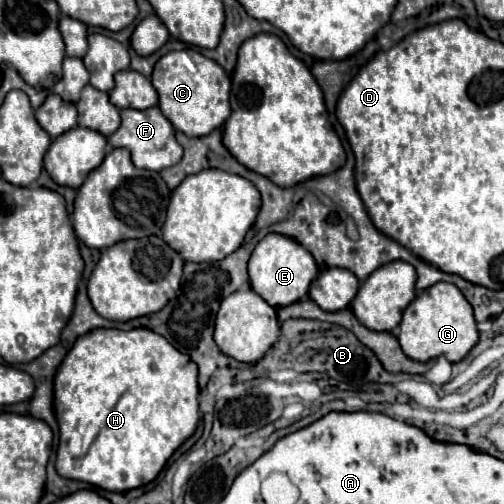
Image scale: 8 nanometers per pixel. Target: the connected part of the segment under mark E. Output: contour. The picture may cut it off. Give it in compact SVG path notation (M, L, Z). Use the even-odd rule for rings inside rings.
M270 233L252 251L252 257L250 257L250 263L248 263L248 273L250 273L252 289L268 305L284 307L284 305L292 305L292 301L298 301L304 295L308 295L310 283L318 275L318 265L314 261L314 257L300 243L296 243L290 237Z

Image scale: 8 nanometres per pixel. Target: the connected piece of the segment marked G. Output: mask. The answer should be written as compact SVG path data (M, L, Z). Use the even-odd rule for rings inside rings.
M436 283L424 295L416 297L404 311L398 341L406 357L414 361L430 361L444 355L450 363L462 361L478 343L478 327L466 297L452 283Z

